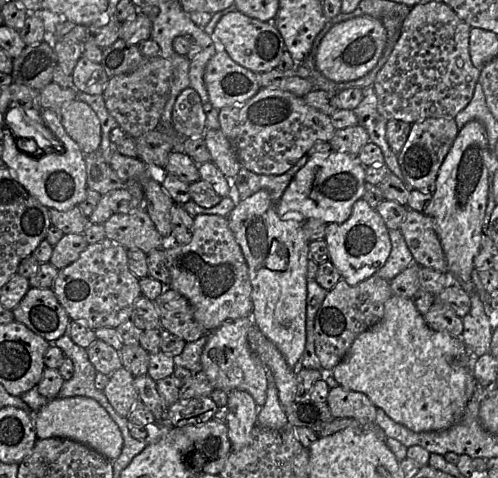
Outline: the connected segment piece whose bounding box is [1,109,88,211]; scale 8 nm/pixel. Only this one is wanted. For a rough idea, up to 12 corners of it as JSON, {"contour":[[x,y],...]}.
{"contour":[[58,112],[42,119],[59,152],[35,157],[4,130],[2,159],[47,208],[68,211],[86,197],[85,154]]}

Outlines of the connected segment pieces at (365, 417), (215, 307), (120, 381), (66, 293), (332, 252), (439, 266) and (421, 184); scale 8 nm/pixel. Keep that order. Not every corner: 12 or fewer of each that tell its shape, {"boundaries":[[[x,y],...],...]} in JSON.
{"boundaries":[[[330,388],[334,418],[374,423],[377,407],[362,392]],[[225,217],[167,241],[172,288],[213,331],[252,318],[248,267]],[[131,372],[110,375],[103,393],[125,418],[138,401]],[[107,237],[59,269],[52,290],[93,330],[129,320],[142,295]],[[363,198],[326,226],[329,261],[351,286],[391,252],[388,228]],[[408,210],[399,229],[414,263],[448,271],[432,218]],[[453,118],[411,125],[397,155],[403,182],[433,194],[459,129]]]}

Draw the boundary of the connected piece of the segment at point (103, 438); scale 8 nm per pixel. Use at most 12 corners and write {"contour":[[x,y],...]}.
{"contour":[[54,398],[33,412],[38,439],[67,438],[111,461],[123,437],[94,399]]}

